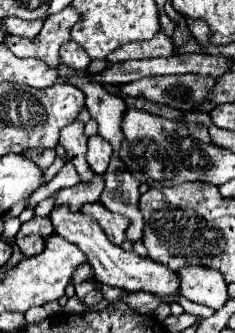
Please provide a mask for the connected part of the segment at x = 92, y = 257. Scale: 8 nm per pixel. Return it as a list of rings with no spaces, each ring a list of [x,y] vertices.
[[[57,205],[53,207],[53,211],[49,213],[49,219],[55,227],[55,233],[61,235],[63,239],[67,239],[69,243],[77,245],[89,259],[89,265],[93,267],[93,273],[97,279],[101,279],[101,283],[109,285],[109,287],[119,287],[125,291],[145,291],[145,293],[153,293],[157,295],[161,301],[165,303],[177,303],[179,293],[179,275],[177,271],[171,271],[169,267],[163,267],[161,263],[149,259],[149,257],[139,257],[133,251],[123,251],[121,247],[109,243],[109,239],[105,239],[105,233],[101,231],[99,223],[93,221],[93,217],[81,213],[81,211],[71,211],[67,205]]]

